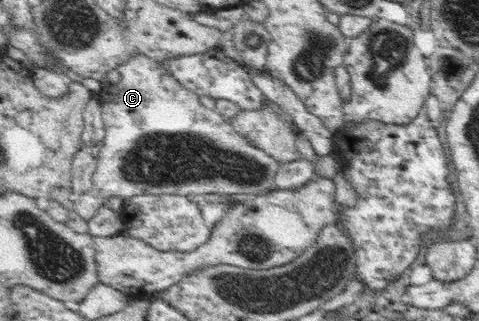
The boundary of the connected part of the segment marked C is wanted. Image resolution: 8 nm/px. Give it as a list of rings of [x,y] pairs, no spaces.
[[[134,53],[128,61],[124,64],[116,67],[118,69],[120,76],[120,81],[115,85],[108,85],[103,87],[103,89],[96,94],[102,106],[102,118],[105,126],[105,137],[100,141],[98,147],[99,152],[99,161],[92,175],[92,187],[86,193],[81,193],[76,196],[73,201],[74,211],[80,215],[85,221],[94,219],[98,209],[104,206],[103,202],[108,197],[122,197],[125,201],[130,199],[133,195],[140,194],[150,194],[150,195],[160,195],[160,194],[172,194],[172,195],[183,195],[189,196],[196,199],[201,199],[204,193],[217,193],[217,194],[264,194],[272,190],[272,187],[275,185],[275,177],[280,167],[279,162],[276,159],[273,159],[268,153],[265,153],[262,149],[258,147],[253,147],[248,138],[242,137],[238,134],[231,123],[224,117],[222,114],[216,110],[210,110],[208,107],[200,104],[200,97],[188,90],[186,87],[183,87],[177,79],[166,69],[163,63],[154,61],[150,57],[144,57],[143,53]]]

